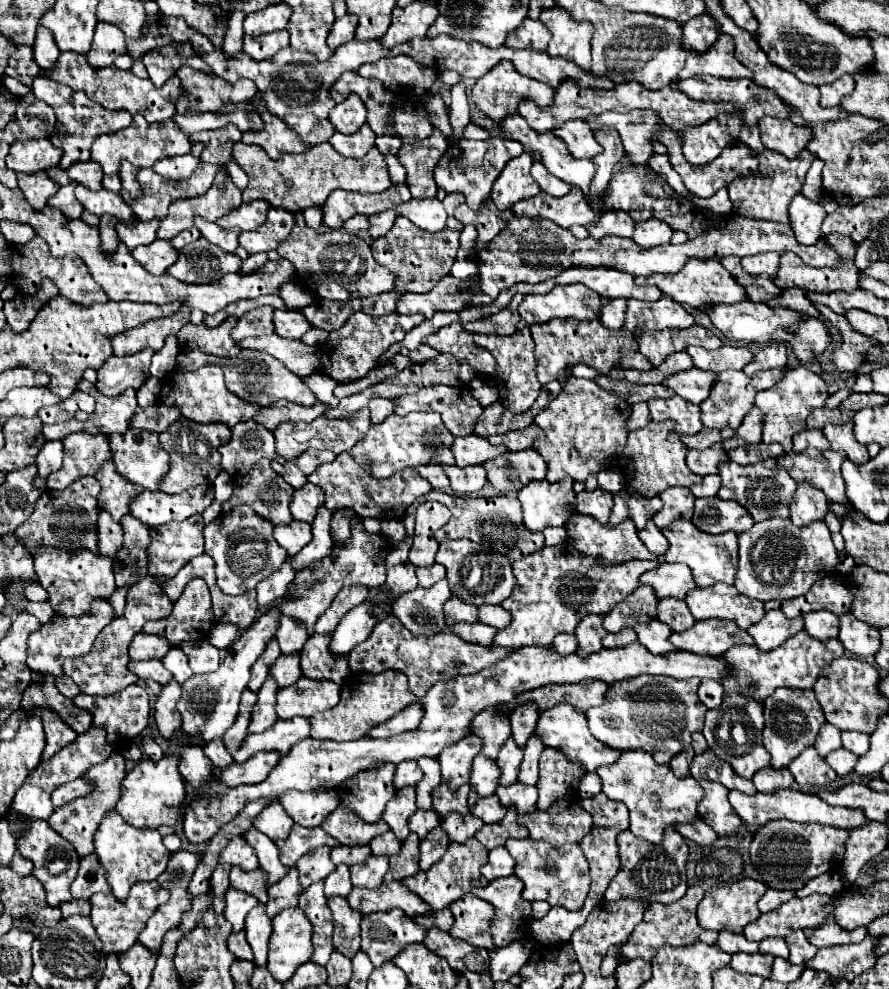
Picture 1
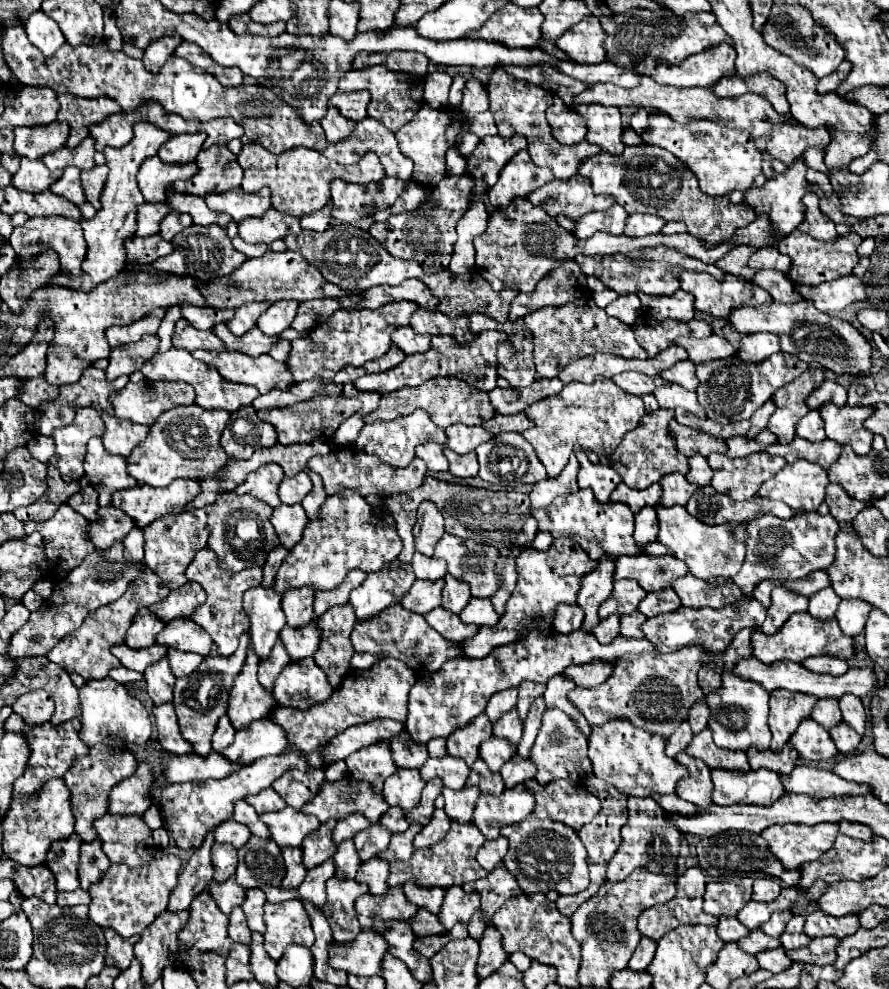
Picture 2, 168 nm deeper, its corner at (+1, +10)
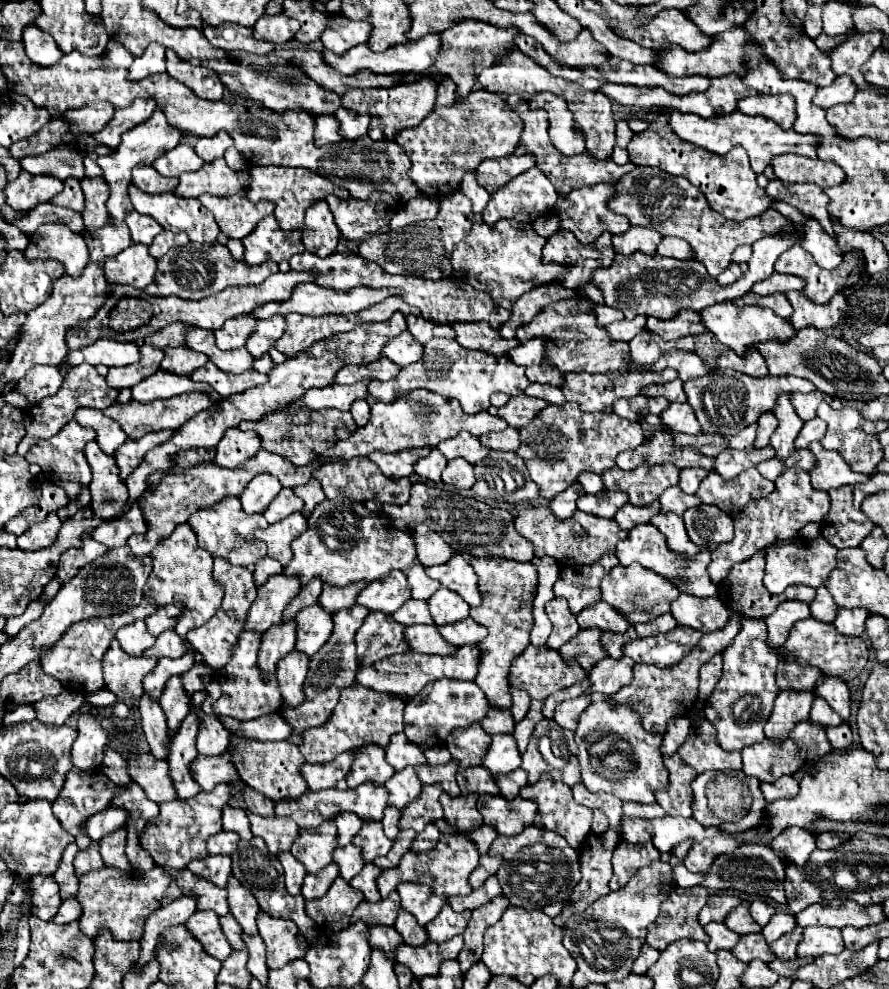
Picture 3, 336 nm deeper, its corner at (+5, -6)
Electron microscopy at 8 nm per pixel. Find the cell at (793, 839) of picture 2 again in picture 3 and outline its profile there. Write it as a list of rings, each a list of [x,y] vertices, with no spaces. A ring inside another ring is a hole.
[[[795,828],[795,830],[787,830],[787,832],[777,834],[771,840],[769,848],[773,852],[777,852],[777,856],[781,858],[781,862],[785,866],[793,864],[793,866],[803,868],[809,862],[811,852],[817,850],[817,844],[815,844],[815,834]]]

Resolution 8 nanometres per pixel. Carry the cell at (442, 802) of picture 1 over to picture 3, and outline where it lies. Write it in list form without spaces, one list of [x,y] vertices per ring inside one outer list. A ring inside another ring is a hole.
[[[451,760],[445,766],[423,764],[421,768],[415,768],[415,770],[417,770],[417,776],[423,784],[439,784],[451,798],[461,794],[457,780],[455,780],[455,774],[457,774],[457,762],[455,760]]]

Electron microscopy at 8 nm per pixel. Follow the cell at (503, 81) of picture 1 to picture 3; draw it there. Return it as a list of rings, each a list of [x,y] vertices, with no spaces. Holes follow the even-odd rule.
[[[509,96],[507,98],[509,106],[521,116],[523,120],[523,132],[521,132],[521,140],[515,148],[515,154],[533,154],[537,160],[537,168],[551,178],[555,190],[559,194],[569,194],[575,188],[583,188],[583,186],[591,186],[591,184],[615,184],[625,172],[631,172],[635,168],[635,164],[625,164],[625,166],[617,166],[613,160],[595,160],[589,154],[581,154],[581,156],[563,156],[561,152],[557,152],[557,148],[551,144],[549,134],[547,134],[547,114],[545,110],[533,110],[529,108],[527,100],[521,100],[517,96]]]

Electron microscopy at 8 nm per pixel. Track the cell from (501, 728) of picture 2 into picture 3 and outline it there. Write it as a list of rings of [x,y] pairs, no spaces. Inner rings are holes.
[[[489,710],[489,716],[481,722],[487,734],[513,734],[515,722],[509,710]]]

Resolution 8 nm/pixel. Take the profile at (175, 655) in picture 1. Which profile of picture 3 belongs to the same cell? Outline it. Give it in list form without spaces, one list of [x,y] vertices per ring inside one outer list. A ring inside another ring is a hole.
[[[181,674],[179,676],[171,676],[169,684],[165,684],[165,690],[161,694],[161,708],[167,716],[167,726],[169,726],[169,734],[173,736],[181,724],[181,720],[189,714],[191,710],[191,696],[187,694],[187,690],[183,688],[183,680]]]

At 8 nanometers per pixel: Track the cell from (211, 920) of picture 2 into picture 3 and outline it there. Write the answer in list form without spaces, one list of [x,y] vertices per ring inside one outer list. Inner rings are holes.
[[[197,910],[185,922],[185,926],[193,934],[193,938],[203,944],[203,950],[209,956],[213,956],[213,958],[223,962],[231,954],[229,942],[225,940],[225,934],[223,934],[221,924],[219,924],[219,916],[213,910],[205,910],[205,912]]]

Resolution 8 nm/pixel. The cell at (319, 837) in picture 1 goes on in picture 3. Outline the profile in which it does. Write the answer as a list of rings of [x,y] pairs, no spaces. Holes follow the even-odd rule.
[[[249,814],[249,820],[253,836],[263,838],[273,856],[289,852],[293,842],[299,838],[299,828],[297,824],[293,824],[293,820],[281,820],[281,818],[265,820],[257,814]]]

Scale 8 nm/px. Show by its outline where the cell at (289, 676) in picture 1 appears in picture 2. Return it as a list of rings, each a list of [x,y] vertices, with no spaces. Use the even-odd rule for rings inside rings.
[[[315,620],[313,624],[305,624],[305,628],[287,628],[285,624],[279,638],[283,640],[291,660],[301,660],[313,656],[313,652],[317,650],[317,644],[321,640],[321,628],[317,628]]]

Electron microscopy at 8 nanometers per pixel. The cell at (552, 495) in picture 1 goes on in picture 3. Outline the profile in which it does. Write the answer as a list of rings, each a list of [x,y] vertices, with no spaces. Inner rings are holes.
[[[573,482],[565,492],[557,494],[557,496],[549,502],[549,510],[553,512],[553,516],[555,516],[557,520],[567,520],[569,516],[573,516],[573,512],[577,510],[575,500],[577,500],[577,496],[579,496],[581,492],[583,492],[581,484],[579,484],[579,482]]]

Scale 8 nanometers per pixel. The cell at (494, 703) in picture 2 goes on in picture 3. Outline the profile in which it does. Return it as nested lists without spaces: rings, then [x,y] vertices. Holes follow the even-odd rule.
[[[471,558],[469,562],[479,576],[479,590],[483,598],[479,608],[471,608],[471,618],[487,626],[489,630],[489,636],[479,644],[485,656],[481,656],[481,666],[475,682],[485,692],[493,708],[505,710],[511,708],[511,694],[507,682],[509,664],[529,646],[529,632],[533,628],[533,612],[529,604],[523,606],[519,600],[529,600],[529,592],[535,592],[537,568],[531,562],[515,562],[515,560]]]

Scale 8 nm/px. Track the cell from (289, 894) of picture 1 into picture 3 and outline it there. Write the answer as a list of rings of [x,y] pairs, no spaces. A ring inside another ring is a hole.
[[[283,852],[281,856],[277,856],[279,862],[283,864],[283,870],[285,870],[285,886],[287,886],[287,892],[291,896],[297,896],[301,892],[301,884],[303,884],[303,878],[305,878],[305,868],[301,868],[301,862],[289,854],[289,852]]]

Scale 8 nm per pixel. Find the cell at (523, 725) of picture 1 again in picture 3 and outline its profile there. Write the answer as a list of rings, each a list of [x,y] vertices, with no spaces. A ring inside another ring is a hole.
[[[511,688],[511,696],[513,696],[513,706],[511,706],[511,714],[513,714],[513,720],[515,722],[521,722],[525,718],[525,714],[529,712],[529,696],[525,696],[525,692],[521,690],[513,690]]]

